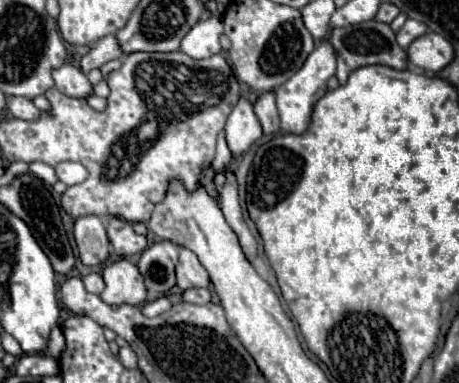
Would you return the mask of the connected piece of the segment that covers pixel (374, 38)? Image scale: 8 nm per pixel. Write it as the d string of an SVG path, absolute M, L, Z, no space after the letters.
M364 21L364 23L356 23L356 25L348 25L348 27L338 27L332 29L330 33L330 43L336 51L338 57L338 69L336 69L336 77L340 81L340 85L346 83L348 75L364 65L388 65L394 69L406 69L406 51L396 43L396 35L390 29L390 25L382 25L380 21Z

